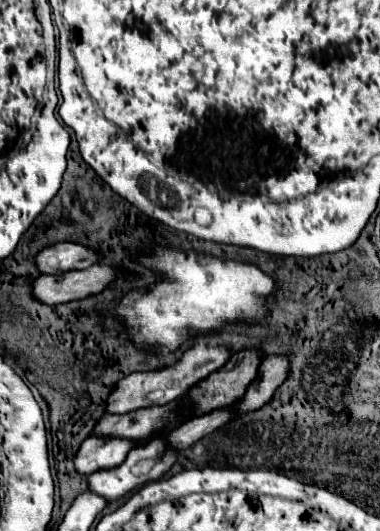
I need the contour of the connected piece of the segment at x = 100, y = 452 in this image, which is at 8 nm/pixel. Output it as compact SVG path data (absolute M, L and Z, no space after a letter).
M91 434L75 456L75 468L81 474L93 474L99 468L115 468L125 460L125 454L135 448L133 438L97 438Z

